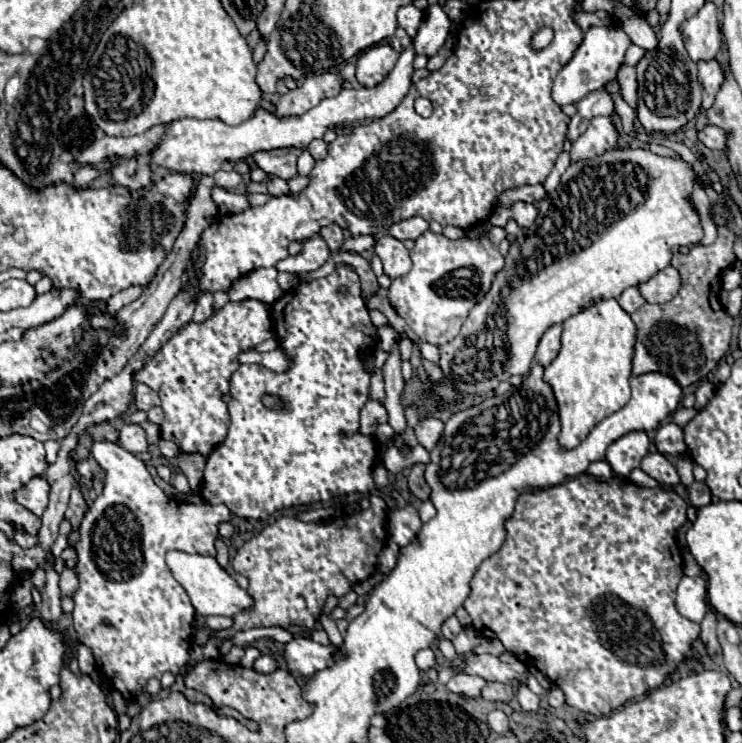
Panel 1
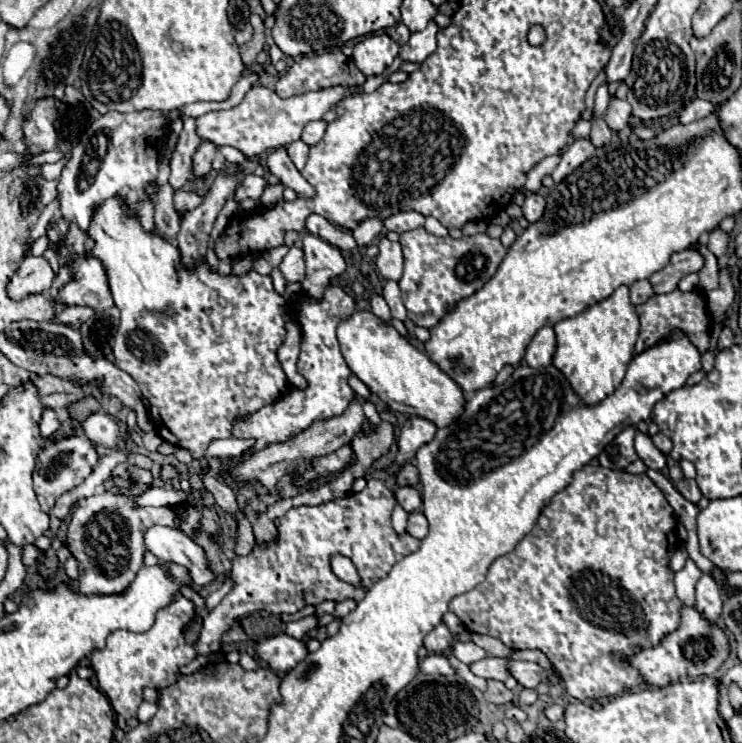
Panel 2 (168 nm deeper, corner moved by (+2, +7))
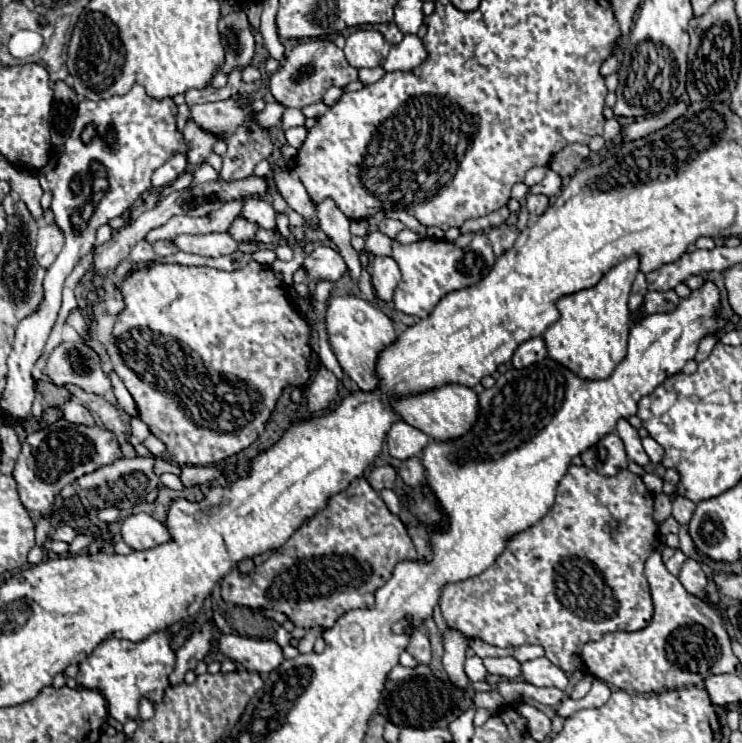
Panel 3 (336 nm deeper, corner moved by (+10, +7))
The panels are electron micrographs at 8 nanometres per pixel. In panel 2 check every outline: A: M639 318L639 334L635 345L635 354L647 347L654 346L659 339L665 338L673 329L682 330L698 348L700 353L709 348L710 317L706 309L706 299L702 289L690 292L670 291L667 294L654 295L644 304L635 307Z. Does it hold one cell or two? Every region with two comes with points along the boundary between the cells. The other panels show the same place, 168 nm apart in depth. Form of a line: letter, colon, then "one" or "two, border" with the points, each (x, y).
A: one

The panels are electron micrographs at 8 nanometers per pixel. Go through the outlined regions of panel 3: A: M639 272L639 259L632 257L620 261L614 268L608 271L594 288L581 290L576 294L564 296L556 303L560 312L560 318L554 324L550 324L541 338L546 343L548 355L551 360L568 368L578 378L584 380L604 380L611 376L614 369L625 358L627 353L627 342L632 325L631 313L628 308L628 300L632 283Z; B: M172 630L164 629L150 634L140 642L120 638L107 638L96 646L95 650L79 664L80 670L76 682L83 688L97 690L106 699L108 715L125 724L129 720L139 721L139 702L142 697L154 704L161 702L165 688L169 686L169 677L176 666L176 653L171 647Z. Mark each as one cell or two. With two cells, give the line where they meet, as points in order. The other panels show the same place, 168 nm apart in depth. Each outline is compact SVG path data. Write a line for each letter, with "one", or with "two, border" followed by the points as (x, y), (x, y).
A: one
B: one

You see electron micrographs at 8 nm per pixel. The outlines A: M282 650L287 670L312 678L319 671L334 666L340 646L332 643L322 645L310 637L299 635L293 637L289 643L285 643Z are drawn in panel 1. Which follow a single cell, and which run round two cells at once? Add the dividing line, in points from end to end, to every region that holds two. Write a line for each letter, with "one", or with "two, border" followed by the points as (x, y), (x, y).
A: one

